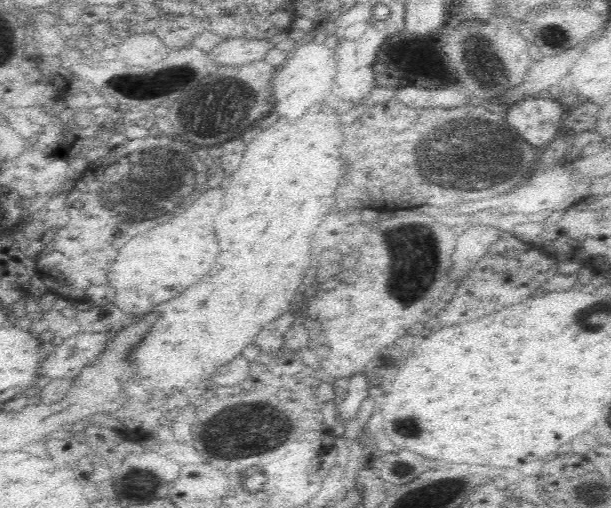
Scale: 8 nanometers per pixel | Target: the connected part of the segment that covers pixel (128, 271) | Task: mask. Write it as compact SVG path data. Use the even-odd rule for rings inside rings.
M207 191L181 215L169 219L155 229L133 237L121 251L109 271L109 281L117 289L115 305L133 313L145 313L153 305L167 299L175 299L179 291L185 291L197 283L205 273L213 269L217 255L217 239L213 231L213 219L219 211L221 191Z

